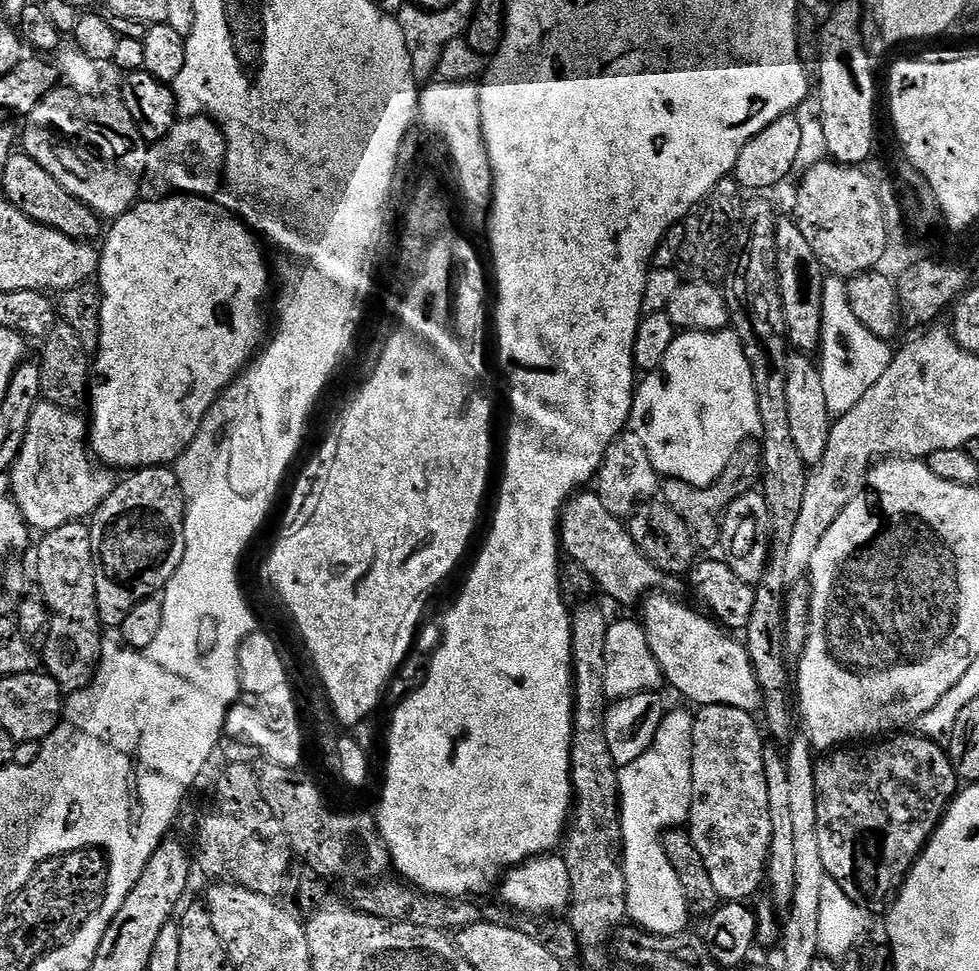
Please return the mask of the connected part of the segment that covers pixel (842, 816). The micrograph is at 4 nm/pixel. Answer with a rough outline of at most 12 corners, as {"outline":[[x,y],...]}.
{"outline":[[937,741],[815,761],[827,879],[899,892],[958,792]]}

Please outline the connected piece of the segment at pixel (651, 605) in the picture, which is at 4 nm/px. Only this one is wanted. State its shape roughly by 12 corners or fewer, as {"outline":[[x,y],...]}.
{"outline":[[662,594],[640,622],[696,706],[759,711],[745,645]]}

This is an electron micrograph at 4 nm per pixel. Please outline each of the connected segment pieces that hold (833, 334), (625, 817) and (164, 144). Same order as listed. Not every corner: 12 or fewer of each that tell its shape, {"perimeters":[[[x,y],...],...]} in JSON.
{"perimeters":[[[848,286],[820,298],[818,367],[829,417],[854,409],[894,348],[850,310]],[[665,711],[619,769],[633,925],[689,927],[663,835],[692,805],[692,721]],[[181,119],[148,148],[141,195],[213,195],[224,136]]]}

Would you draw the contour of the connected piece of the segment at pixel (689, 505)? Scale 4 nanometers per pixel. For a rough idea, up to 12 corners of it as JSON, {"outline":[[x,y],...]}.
{"outline":[[745,442],[709,488],[668,478],[658,492],[701,549],[724,511],[757,487],[761,445]]}

